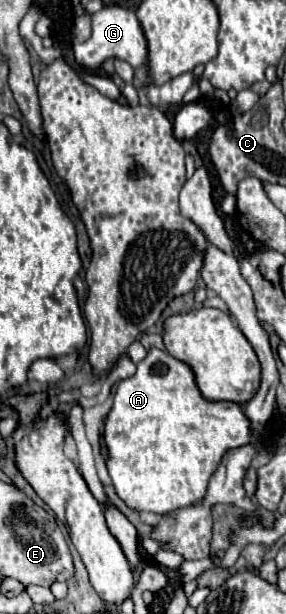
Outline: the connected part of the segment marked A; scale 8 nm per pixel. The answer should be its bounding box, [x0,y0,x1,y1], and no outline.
[102,349,248,515]

